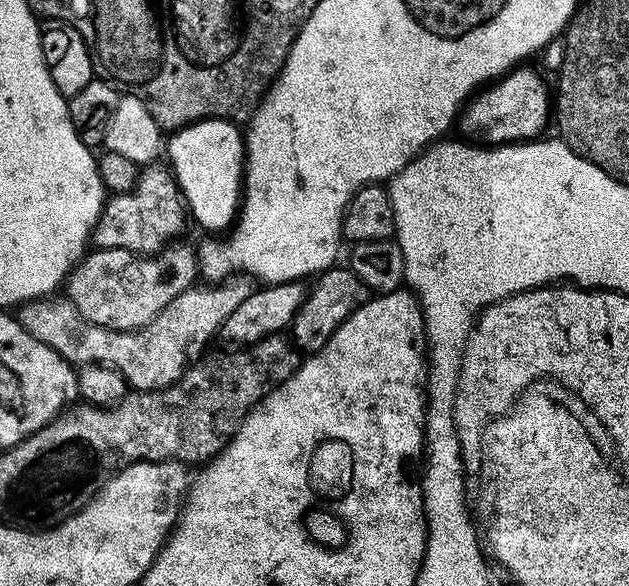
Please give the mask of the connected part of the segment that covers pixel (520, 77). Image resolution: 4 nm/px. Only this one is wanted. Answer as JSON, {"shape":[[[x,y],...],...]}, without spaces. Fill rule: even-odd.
{"shape":[[[526,67],[511,68],[505,76],[493,81],[485,90],[479,91],[463,107],[460,128],[462,124],[463,130],[471,136],[471,141],[497,146],[529,142],[545,133],[542,131],[546,128],[546,119],[549,116],[551,119],[552,116],[552,96],[551,93],[550,96],[546,93],[546,84],[542,81],[541,74],[534,68]]]}

